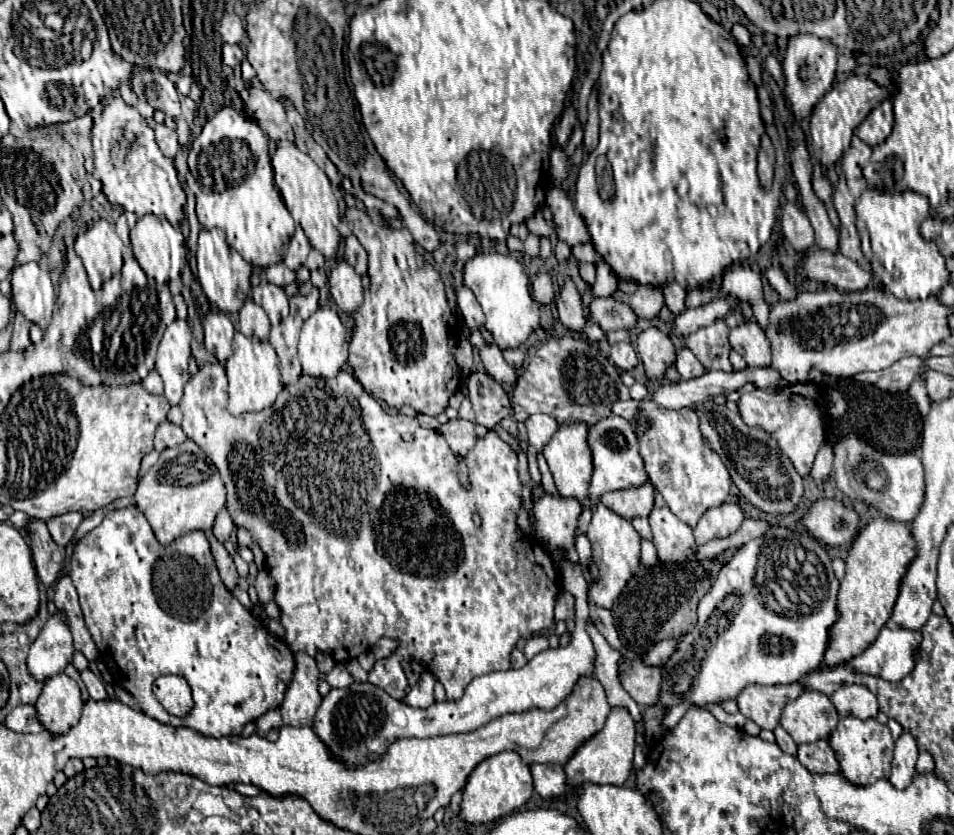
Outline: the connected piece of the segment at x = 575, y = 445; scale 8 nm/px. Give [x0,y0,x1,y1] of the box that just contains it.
[542,423,592,501]

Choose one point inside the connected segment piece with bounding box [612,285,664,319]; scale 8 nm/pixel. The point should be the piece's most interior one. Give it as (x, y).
(647, 301)

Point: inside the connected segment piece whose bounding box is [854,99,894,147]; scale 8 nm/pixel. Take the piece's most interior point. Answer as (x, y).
(876, 127)

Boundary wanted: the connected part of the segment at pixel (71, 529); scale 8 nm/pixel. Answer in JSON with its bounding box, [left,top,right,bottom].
[48,511,84,545]

